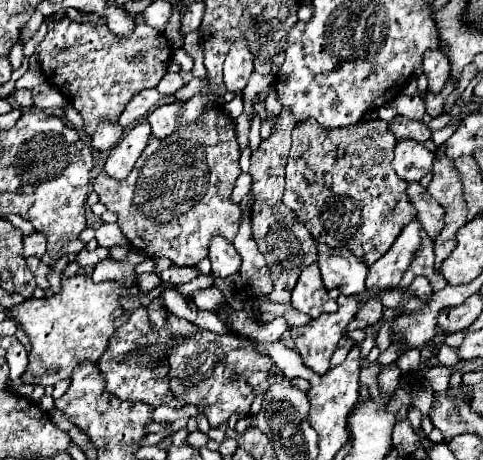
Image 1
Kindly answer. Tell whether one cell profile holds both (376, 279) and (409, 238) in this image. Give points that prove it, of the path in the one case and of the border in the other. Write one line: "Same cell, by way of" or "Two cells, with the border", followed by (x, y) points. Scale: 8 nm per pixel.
Same cell, by way of (374, 277)

